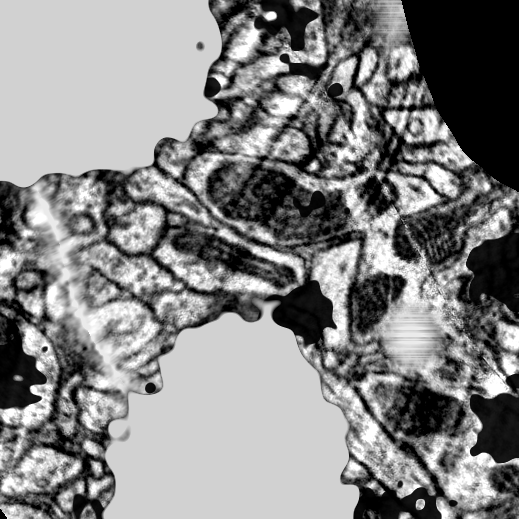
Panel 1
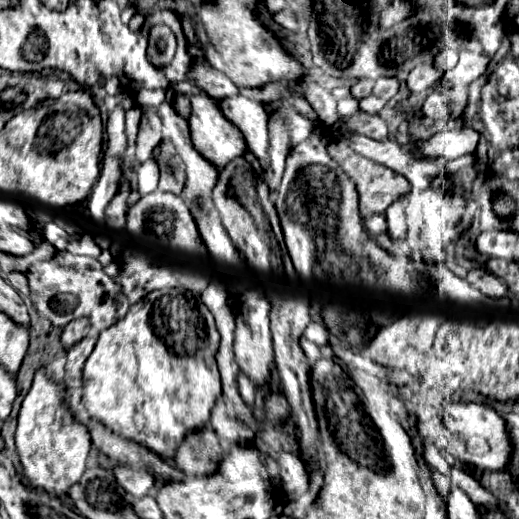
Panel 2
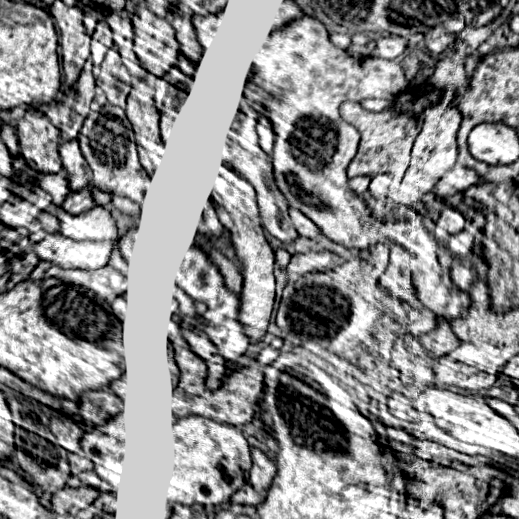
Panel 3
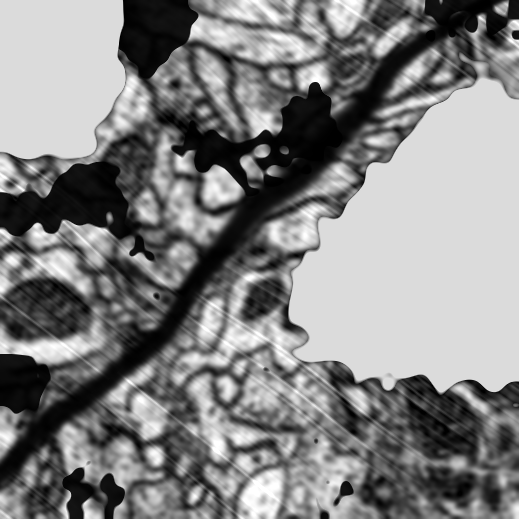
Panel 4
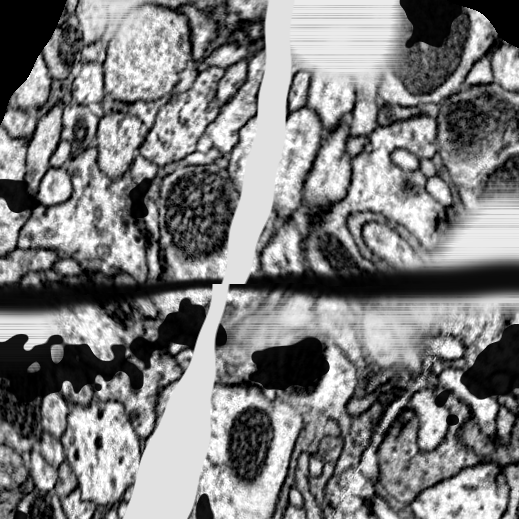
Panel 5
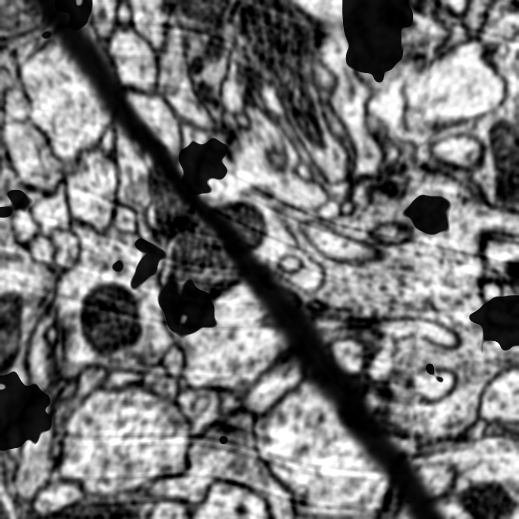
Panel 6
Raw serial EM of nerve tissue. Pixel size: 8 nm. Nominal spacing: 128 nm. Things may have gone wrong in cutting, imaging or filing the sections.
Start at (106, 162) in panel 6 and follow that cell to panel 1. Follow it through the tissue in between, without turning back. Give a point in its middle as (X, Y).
(99, 414)

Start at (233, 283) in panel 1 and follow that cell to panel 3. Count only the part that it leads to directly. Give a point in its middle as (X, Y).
(178, 99)

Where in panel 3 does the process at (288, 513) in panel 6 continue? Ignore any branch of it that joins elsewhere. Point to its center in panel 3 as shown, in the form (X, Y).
(232, 406)

